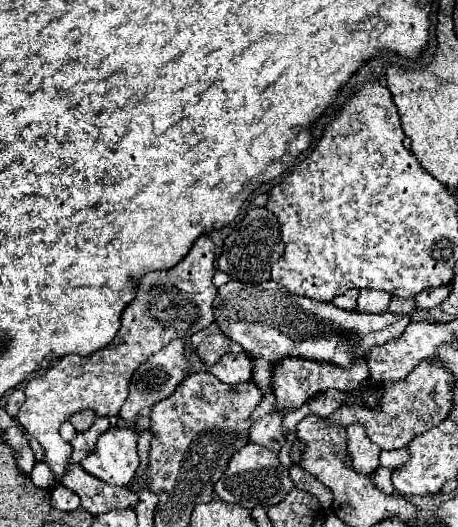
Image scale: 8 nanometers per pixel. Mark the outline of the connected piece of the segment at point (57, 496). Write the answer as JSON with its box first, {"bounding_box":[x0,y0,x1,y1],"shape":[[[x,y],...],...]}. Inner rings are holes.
{"bounding_box":[51,484,79,510],"shape":[[[57,484],[55,488],[53,488],[53,492],[51,492],[51,506],[53,508],[59,508],[59,510],[75,510],[77,506],[79,506],[79,496],[75,494],[75,492],[71,492],[71,490],[67,490],[65,486],[61,486],[61,484]]]}

